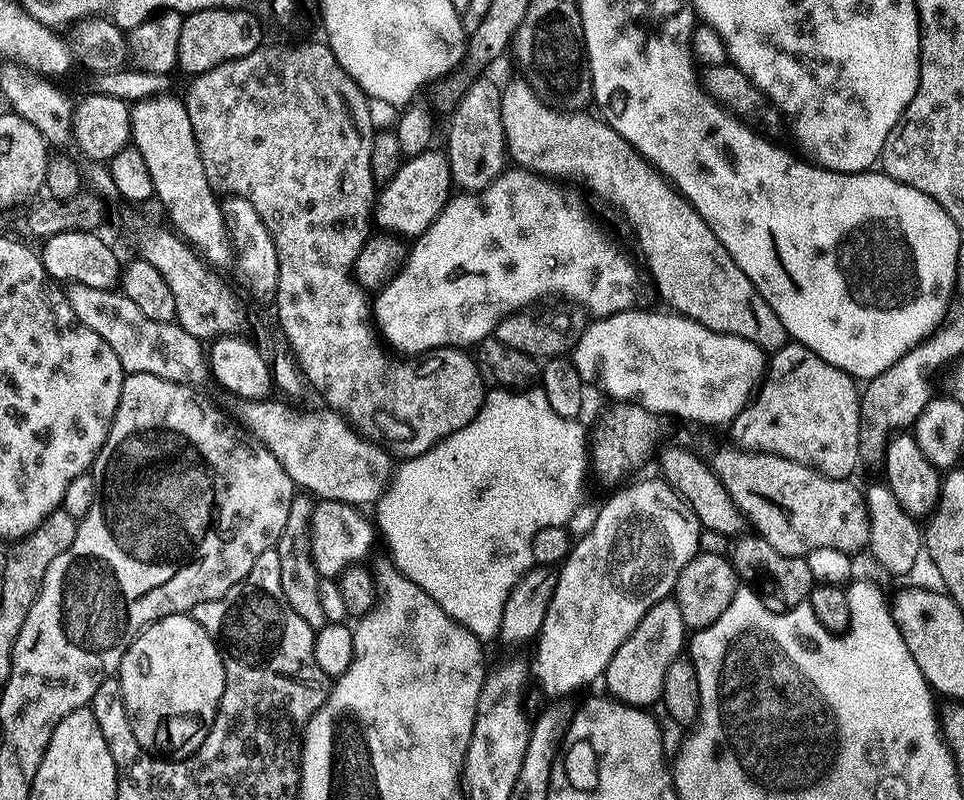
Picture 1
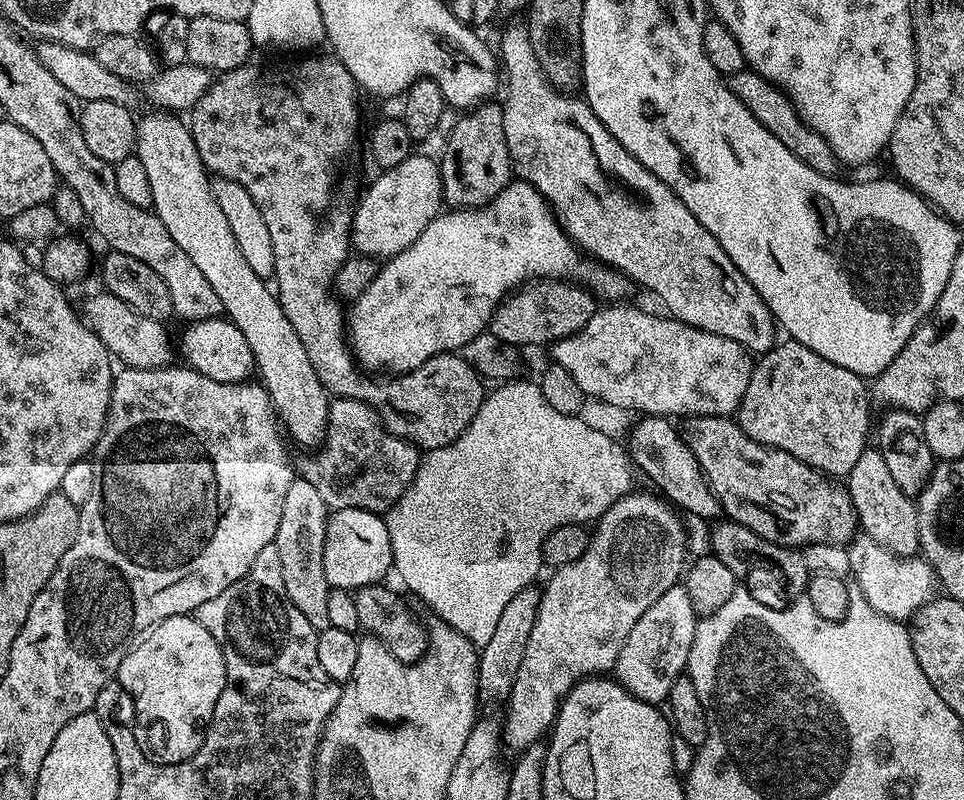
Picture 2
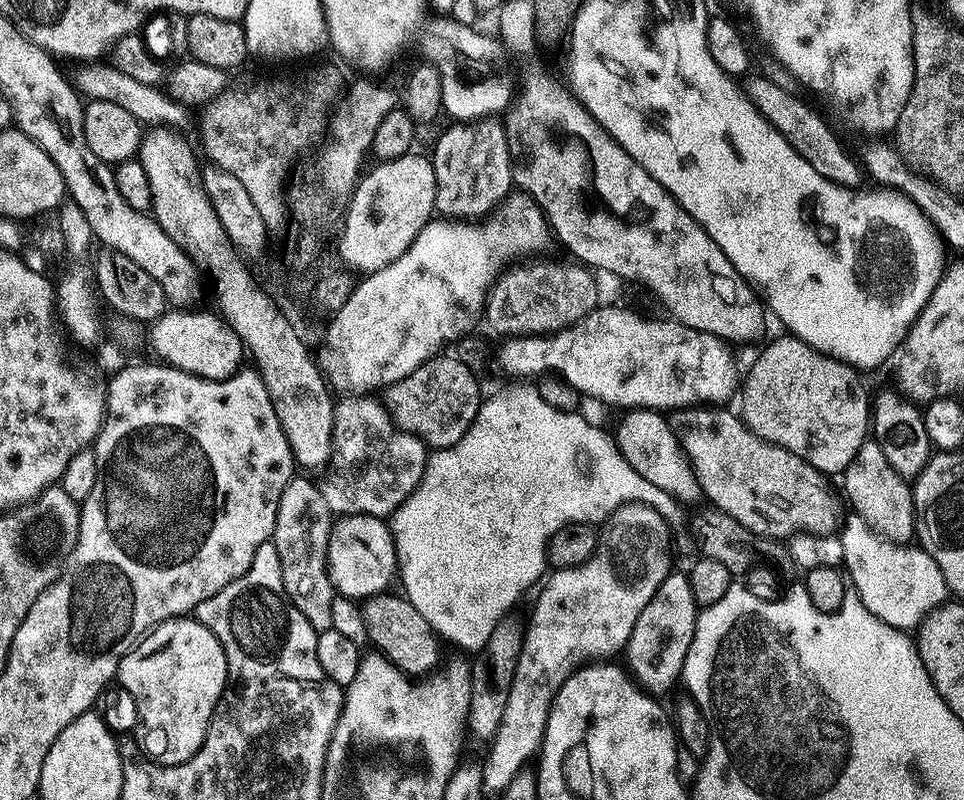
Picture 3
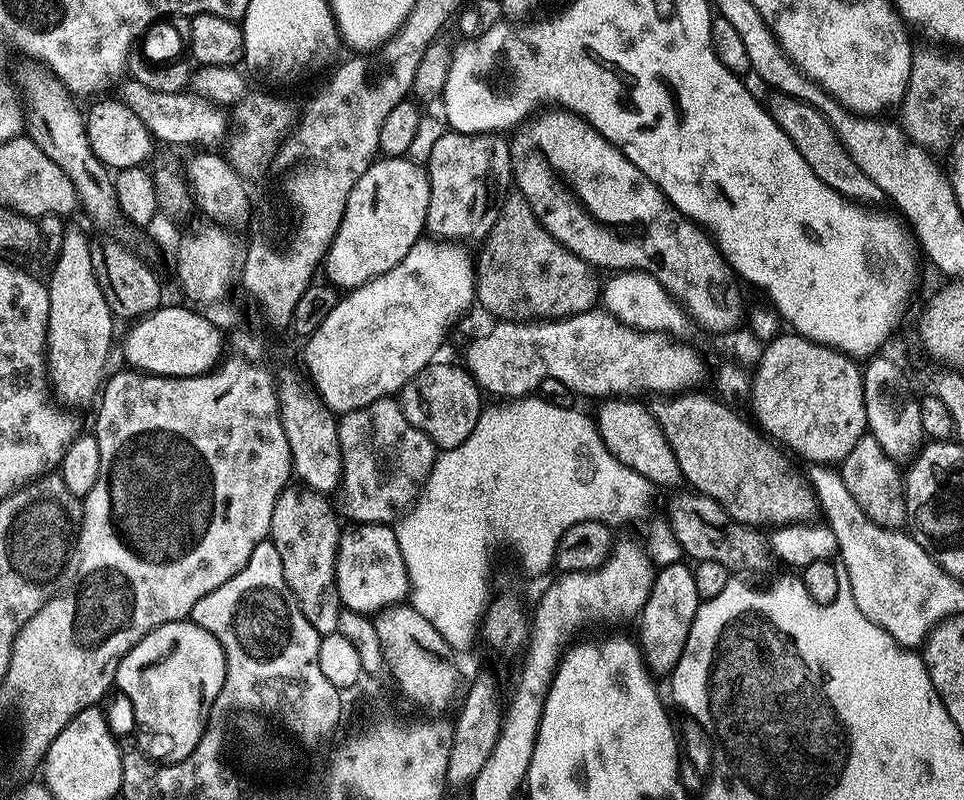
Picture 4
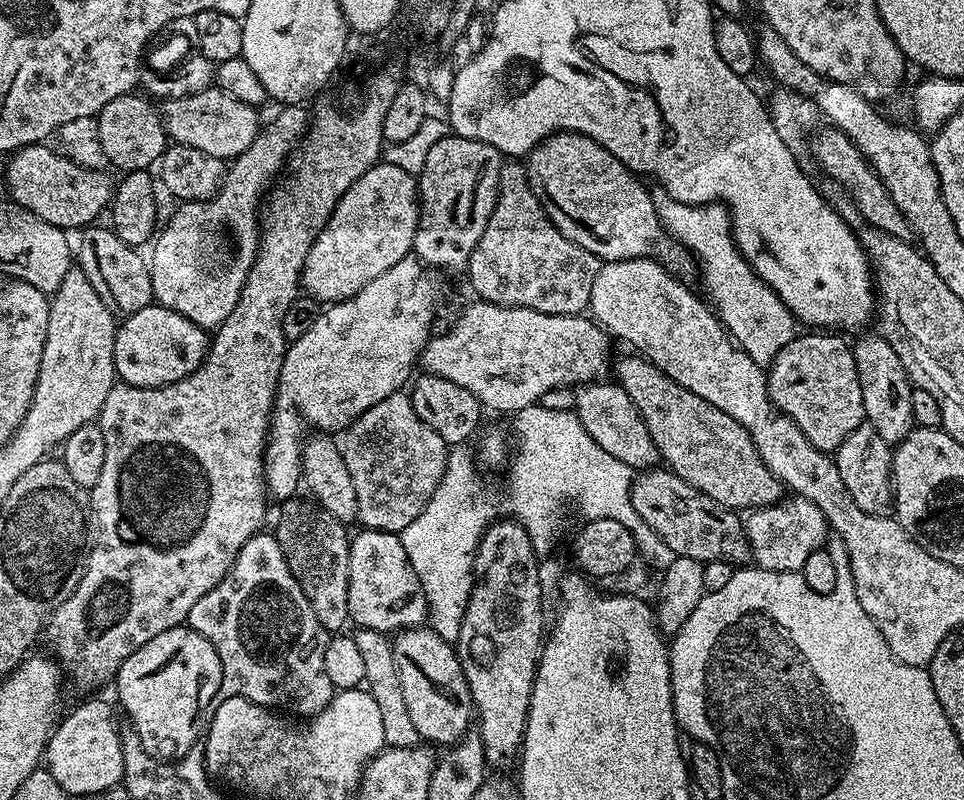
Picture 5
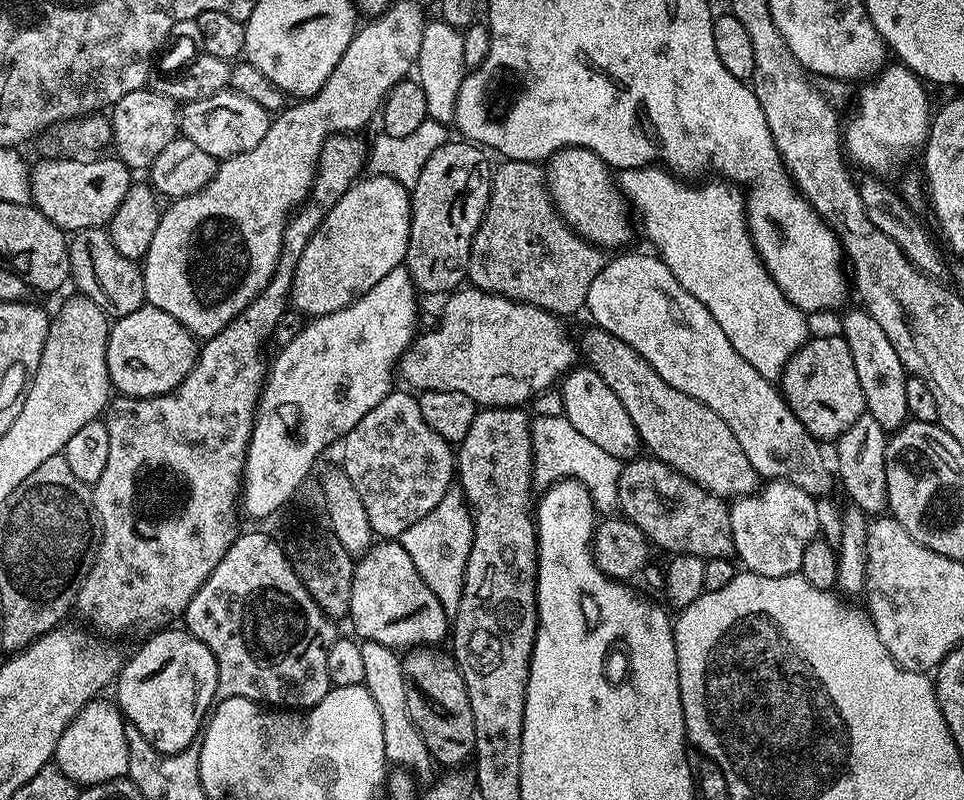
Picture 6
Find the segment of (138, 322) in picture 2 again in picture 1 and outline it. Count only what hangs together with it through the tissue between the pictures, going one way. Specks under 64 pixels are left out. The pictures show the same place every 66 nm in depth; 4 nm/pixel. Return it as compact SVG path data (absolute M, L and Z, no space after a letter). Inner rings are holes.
M72 282L67 285L66 295L78 322L82 322L82 326L90 326L90 330L94 330L94 334L98 334L102 342L110 345L110 350L118 354L118 362L122 362L125 373L154 374L158 378L178 381L179 384L189 383L193 386L199 385L199 380L209 379L205 345L190 334L186 334L186 330L182 330L179 324L163 324L154 322L154 318L146 318L146 314L142 314L142 310L138 310L138 306L134 306L134 302L130 302L130 298L126 298L119 290L95 288L82 282Z

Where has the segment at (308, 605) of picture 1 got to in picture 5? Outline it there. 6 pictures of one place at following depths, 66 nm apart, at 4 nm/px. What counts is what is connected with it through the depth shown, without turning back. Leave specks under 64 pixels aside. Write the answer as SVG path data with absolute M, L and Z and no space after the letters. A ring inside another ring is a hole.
M289 498L279 505L280 517L276 520L274 535L278 546L282 546L290 574L294 574L298 586L302 586L302 594L306 594L306 602L310 602L310 610L314 610L314 618L322 622L329 634L336 634L350 620L350 532L315 499L300 499Z

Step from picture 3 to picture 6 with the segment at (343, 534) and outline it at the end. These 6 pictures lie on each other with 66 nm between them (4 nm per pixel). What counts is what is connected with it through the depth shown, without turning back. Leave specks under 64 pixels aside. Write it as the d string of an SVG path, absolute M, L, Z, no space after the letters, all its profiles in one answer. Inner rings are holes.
M384 538L355 561L348 616L361 641L382 642L397 650L440 646L450 632L450 616L426 586L414 558L395 539Z

